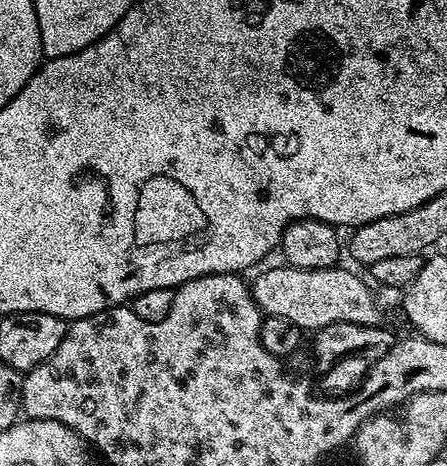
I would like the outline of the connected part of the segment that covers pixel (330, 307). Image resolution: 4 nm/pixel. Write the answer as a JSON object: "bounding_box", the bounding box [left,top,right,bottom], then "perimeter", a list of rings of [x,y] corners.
{"bounding_box":[250,264,382,332],"perimeter":[[[287,264],[279,265],[260,273],[250,284],[252,298],[263,315],[288,319],[304,332],[315,332],[334,323],[381,325],[382,314],[368,288],[369,283],[352,271],[343,266],[295,269]]]}

